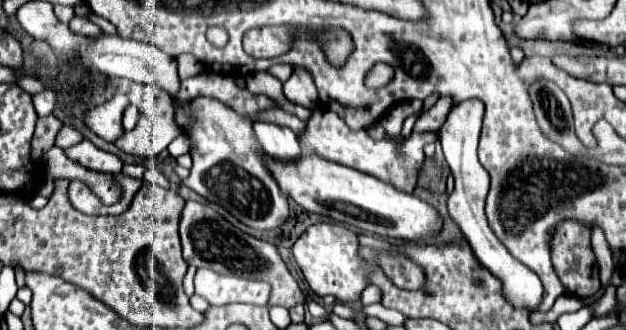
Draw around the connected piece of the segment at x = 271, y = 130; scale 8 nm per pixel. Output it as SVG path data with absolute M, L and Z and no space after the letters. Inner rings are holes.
M254 122L254 132L266 156L280 162L292 162L302 156L300 140L290 128L270 122Z

